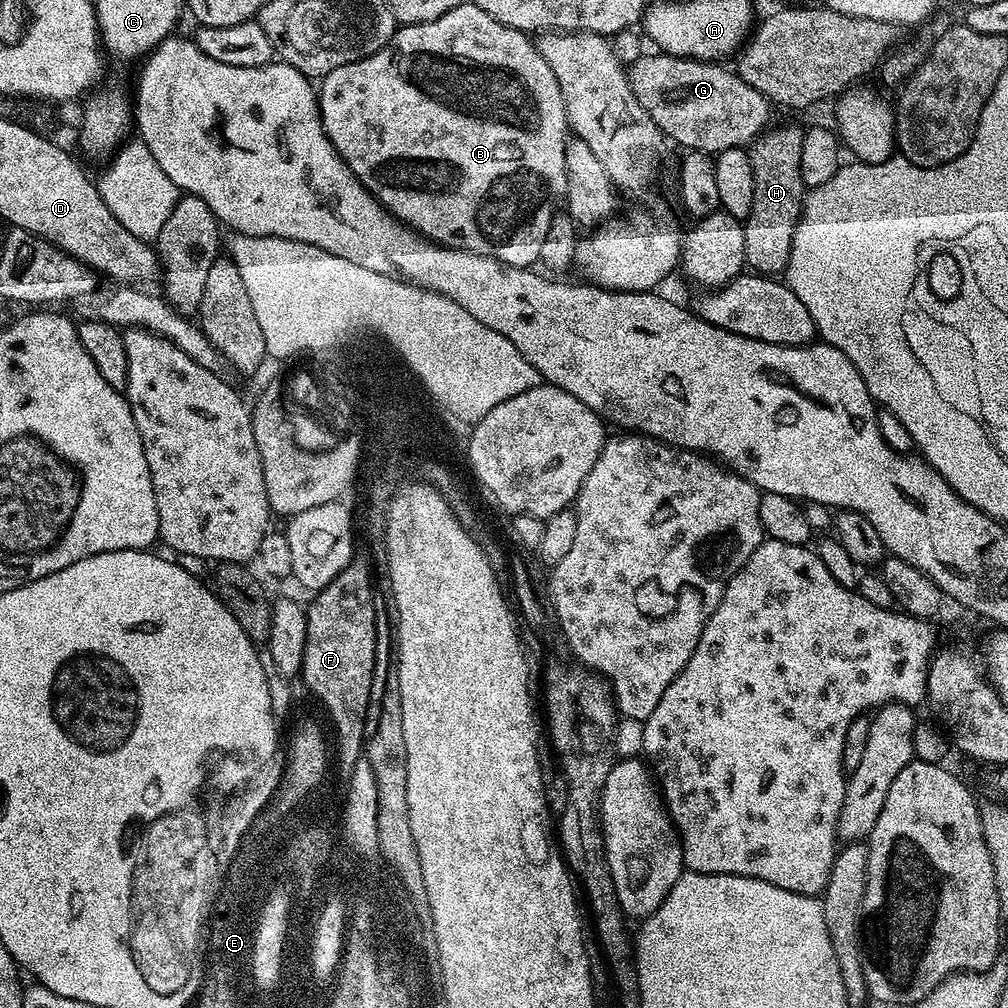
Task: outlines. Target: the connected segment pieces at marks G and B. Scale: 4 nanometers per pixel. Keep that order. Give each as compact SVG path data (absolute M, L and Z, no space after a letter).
M643 54L630 64L627 69L628 81L634 90L634 98L638 98L642 110L654 118L669 141L681 144L681 149L689 152L707 152L715 154L731 148L744 148L769 127L768 119L774 111L773 105L754 86L742 82L731 67L723 68L720 62L707 60L690 60L687 56L670 56L667 54Z
M462 2L458 6L454 6L454 10L442 14L442 18L434 18L434 22L406 24L397 27L396 33L392 35L392 40L386 46L382 46L382 50L378 50L358 62L350 62L346 66L338 66L338 70L330 70L330 74L326 74L318 84L320 121L326 132L326 138L330 140L334 146L334 150L346 162L348 169L356 175L360 185L364 187L395 220L399 220L401 224L406 225L407 228L412 229L413 232L419 233L425 240L431 240L433 244L440 244L443 248L457 248L462 252L473 252L479 256L489 256L498 262L509 264L510 266L518 266L519 268L532 268L533 265L539 261L540 251L542 250L542 244L546 242L546 234L550 228L551 219L554 218L558 211L558 205L552 201L552 196L554 199L560 201L563 201L566 197L566 146L570 139L568 115L566 114L566 106L562 102L562 90L558 86L558 80L554 78L554 72L550 70L550 66L546 66L546 60L542 58L539 47L537 47L533 41L531 44L528 40L531 40L529 33L519 32L517 28L511 28L502 22L498 22L494 18L490 18L490 14L486 14L486 10L478 10L478 6L474 6L470 2Z

